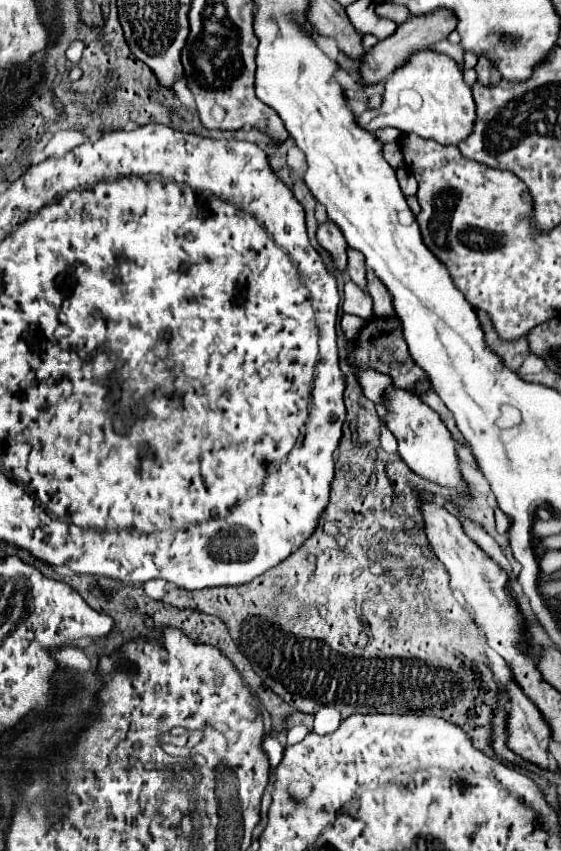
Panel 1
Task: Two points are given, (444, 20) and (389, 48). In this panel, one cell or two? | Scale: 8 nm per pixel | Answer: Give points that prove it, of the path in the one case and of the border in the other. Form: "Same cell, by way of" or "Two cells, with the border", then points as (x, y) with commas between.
Same cell, by way of (416, 34)

